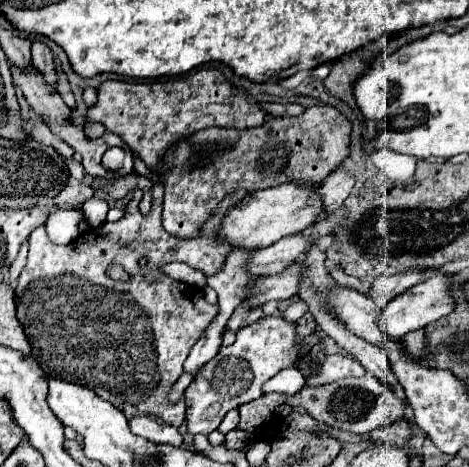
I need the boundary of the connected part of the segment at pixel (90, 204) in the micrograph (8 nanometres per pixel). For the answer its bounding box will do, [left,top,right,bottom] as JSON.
[81,196,109,228]

